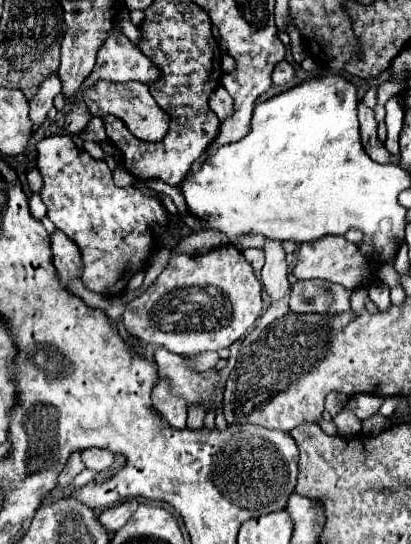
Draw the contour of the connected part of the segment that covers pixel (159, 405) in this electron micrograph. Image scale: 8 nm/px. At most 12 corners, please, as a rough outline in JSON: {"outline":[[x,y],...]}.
{"outline":[[159,378],[153,408],[173,428],[185,428],[187,404]]}

